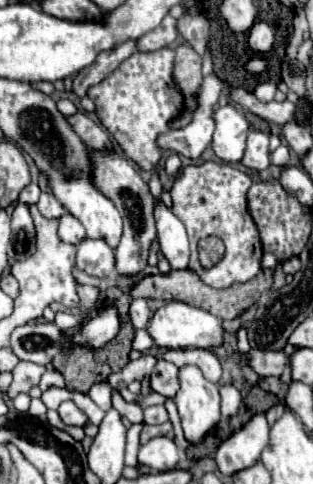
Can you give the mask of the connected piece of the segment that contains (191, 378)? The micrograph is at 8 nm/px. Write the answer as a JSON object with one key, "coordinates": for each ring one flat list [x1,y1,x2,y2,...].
{"coordinates":[[184,365,178,373,180,389,174,397,184,435,198,443,220,421,218,385,204,379,196,365]]}

